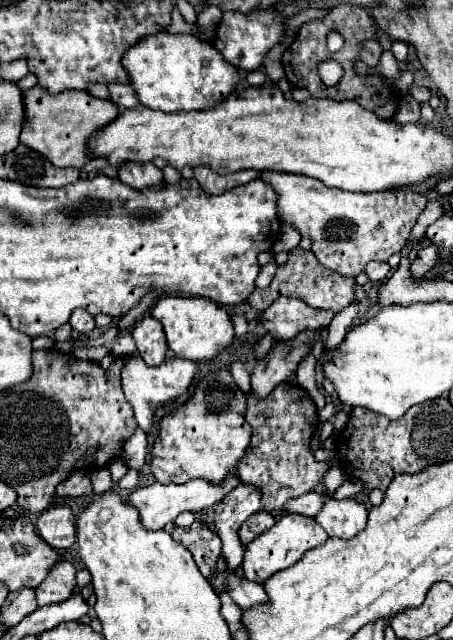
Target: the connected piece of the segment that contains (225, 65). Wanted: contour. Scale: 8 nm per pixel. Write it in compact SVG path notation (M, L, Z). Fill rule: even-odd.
M160 32L130 46L122 58L128 70L130 86L136 90L138 102L162 112L206 110L226 98L236 82L236 68L224 60L212 42L204 42L192 34Z

